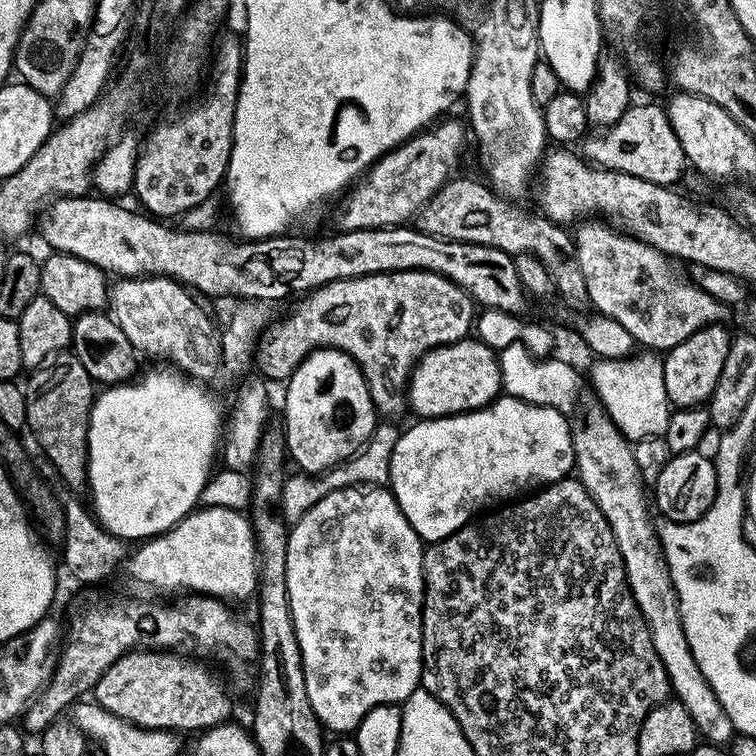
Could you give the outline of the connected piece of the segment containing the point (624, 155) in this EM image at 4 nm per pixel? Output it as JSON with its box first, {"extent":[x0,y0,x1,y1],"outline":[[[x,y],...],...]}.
{"extent":[582,103,686,186],"outline":[[[633,103],[626,114],[614,122],[612,128],[607,129],[603,135],[592,135],[582,144],[583,155],[591,163],[608,168],[611,172],[634,174],[634,178],[642,178],[646,182],[665,186],[679,185],[680,175],[686,169],[682,142],[678,142],[678,134],[674,132],[668,113],[661,105],[659,108],[656,104]]]}

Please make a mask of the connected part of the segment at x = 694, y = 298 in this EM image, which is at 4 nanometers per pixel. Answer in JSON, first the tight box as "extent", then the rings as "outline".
{"extent":[574,218,730,350],"outline":[[[600,218],[575,225],[574,264],[584,280],[586,300],[596,307],[593,309],[614,318],[630,330],[637,345],[648,350],[678,346],[690,334],[724,322],[730,312],[729,305],[710,298],[689,279],[673,257]]]}

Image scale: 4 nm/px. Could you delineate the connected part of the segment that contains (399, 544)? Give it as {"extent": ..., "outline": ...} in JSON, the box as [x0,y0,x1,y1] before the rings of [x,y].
{"extent":[286,486,425,734],"outline":[[[353,486],[334,490],[321,501],[315,502],[302,514],[297,524],[291,525],[286,550],[286,586],[290,598],[290,614],[294,618],[294,634],[298,634],[298,646],[302,654],[302,666],[306,678],[306,694],[310,694],[314,714],[321,725],[332,734],[352,734],[374,710],[383,704],[403,705],[416,688],[421,687],[420,673],[424,670],[424,549],[425,541],[410,526],[406,514],[398,506],[391,491],[384,486]]]}

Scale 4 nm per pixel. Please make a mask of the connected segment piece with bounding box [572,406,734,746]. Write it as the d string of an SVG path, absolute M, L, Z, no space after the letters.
M600 406L590 409L577 424L575 421L572 445L576 455L575 475L602 510L618 542L618 550L622 554L624 569L628 574L628 588L648 623L652 645L664 663L675 699L682 706L686 706L686 710L690 710L690 718L696 723L697 733L707 743L727 745L733 739L734 729L710 682L702 674L702 670L698 670L694 654L690 650L690 642L686 642L686 630L680 617L680 603L676 597L674 582L670 578L664 547L660 545L657 525L652 525L652 520L648 517L650 500L649 497L648 500L644 497L644 484L640 481L640 468L636 465L635 454L632 453L633 445Z

